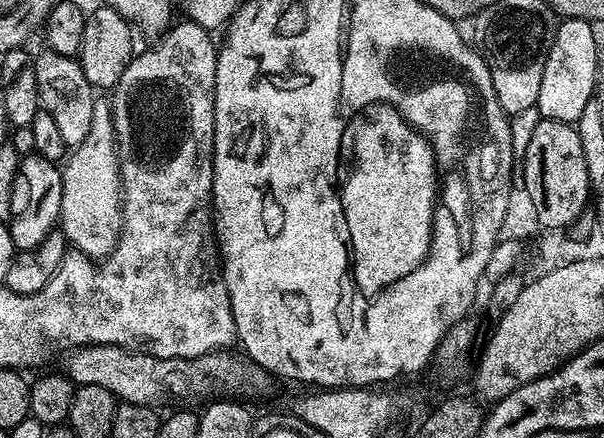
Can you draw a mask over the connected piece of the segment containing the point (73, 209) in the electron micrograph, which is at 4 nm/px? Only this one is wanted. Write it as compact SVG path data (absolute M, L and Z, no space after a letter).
M107 100L96 102L90 135L67 154L62 165L62 205L66 215L58 225L75 252L89 258L106 259L115 251L122 228L122 186L118 144L114 136L112 111Z

